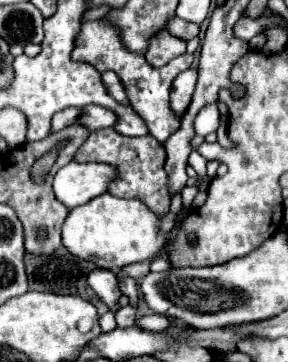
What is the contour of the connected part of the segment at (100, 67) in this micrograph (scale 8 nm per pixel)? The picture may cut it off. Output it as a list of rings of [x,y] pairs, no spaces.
[[[94,20],[94,22],[85,22],[82,24],[75,40],[72,59],[88,62],[98,72],[104,72],[104,70],[116,72],[118,78],[120,78],[120,82],[124,84],[124,90],[126,90],[126,96],[128,96],[130,104],[144,118],[150,134],[156,140],[160,140],[162,144],[180,126],[180,118],[170,108],[170,86],[172,86],[174,78],[182,70],[188,70],[192,66],[192,54],[182,54],[182,56],[178,56],[178,62],[170,62],[170,64],[166,64],[162,68],[152,68],[146,62],[144,56],[136,56],[136,54],[128,52],[120,44],[120,36],[118,36],[116,28],[112,28],[112,24],[108,24],[104,20]]]

